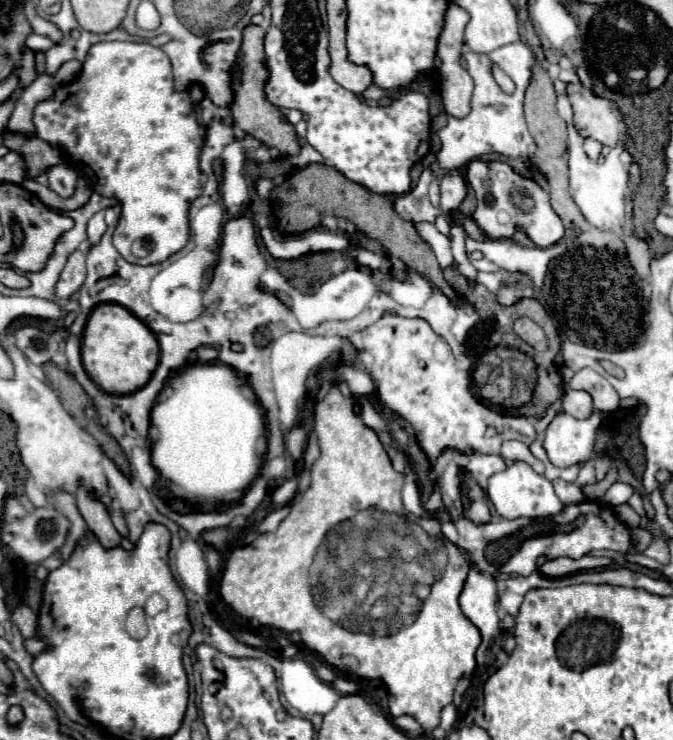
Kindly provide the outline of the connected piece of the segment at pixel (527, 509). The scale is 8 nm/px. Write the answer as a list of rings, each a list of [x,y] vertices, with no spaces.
[[[521,460],[513,462],[503,472],[497,472],[495,476],[491,476],[487,494],[497,514],[503,518],[519,518],[519,516],[543,518],[543,516],[553,516],[563,510],[563,502],[557,498],[551,482],[545,476],[539,476],[527,462],[521,462]]]

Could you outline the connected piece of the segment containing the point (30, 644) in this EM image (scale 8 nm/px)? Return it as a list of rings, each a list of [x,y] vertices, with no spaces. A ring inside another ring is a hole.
[[[39,636],[27,638],[27,640],[25,640],[25,648],[27,648],[33,656],[37,656],[39,652],[45,652],[45,650],[47,650],[47,642],[45,642],[43,638],[39,638]]]

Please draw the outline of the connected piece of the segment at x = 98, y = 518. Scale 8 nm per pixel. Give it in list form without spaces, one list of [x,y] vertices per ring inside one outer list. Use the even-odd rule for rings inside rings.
[[[81,488],[75,496],[77,500],[77,508],[87,524],[87,530],[99,540],[99,544],[103,544],[103,548],[117,548],[121,546],[121,536],[115,530],[115,526],[111,524],[111,518],[105,510],[105,506],[93,498],[89,498],[87,490]]]

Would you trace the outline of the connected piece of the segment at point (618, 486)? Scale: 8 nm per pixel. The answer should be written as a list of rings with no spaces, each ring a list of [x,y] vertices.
[[[617,480],[617,482],[607,490],[607,494],[601,498],[601,502],[607,502],[607,504],[611,504],[611,506],[619,506],[619,504],[627,502],[627,500],[633,496],[633,492],[635,492],[633,486]]]

